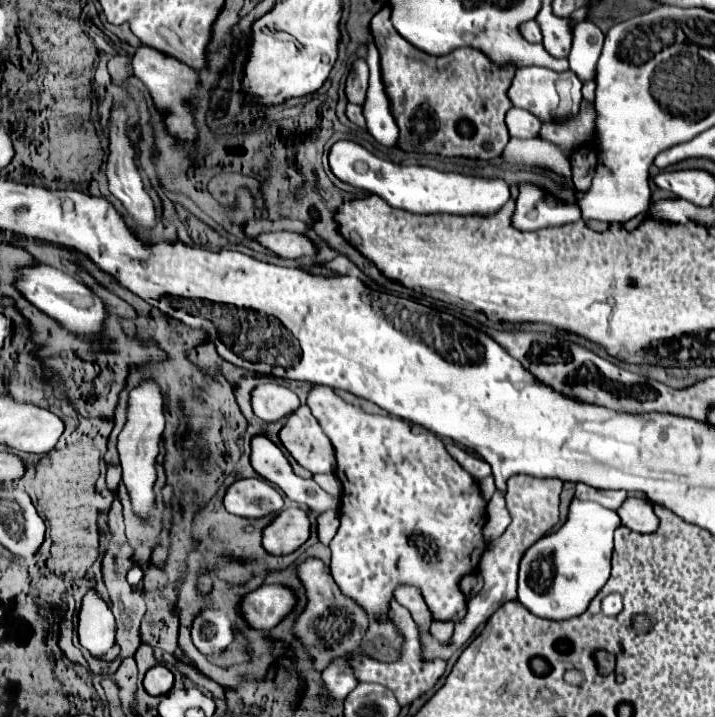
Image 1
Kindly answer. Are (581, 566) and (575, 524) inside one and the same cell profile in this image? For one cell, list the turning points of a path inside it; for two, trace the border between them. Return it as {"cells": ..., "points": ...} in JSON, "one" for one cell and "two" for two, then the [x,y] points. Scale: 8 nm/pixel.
{"cells":"one","points":[[583,568]]}

